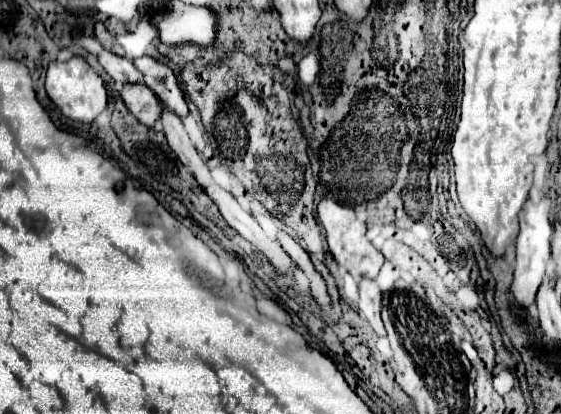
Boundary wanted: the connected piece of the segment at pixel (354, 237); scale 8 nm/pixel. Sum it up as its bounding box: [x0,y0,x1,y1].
[317,198,385,278]

